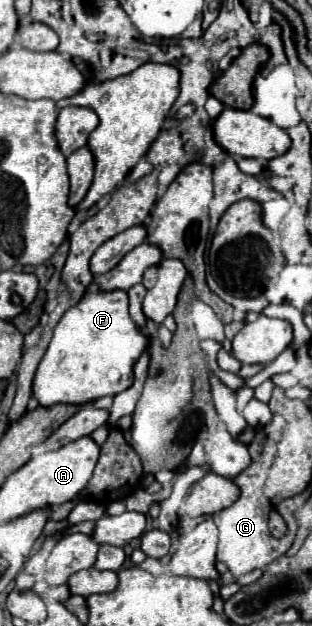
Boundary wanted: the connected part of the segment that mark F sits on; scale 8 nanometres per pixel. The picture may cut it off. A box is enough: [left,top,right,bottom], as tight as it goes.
[34,289,148,405]

